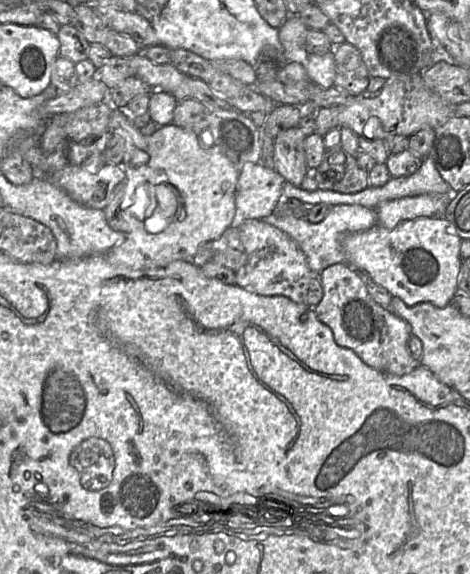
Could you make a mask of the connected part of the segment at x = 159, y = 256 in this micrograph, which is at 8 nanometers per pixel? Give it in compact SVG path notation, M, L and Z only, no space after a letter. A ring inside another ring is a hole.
M114 107L109 118L110 133L117 133L124 139L124 156L121 167L125 178L114 189L113 193L122 197L115 216L128 223L124 241L114 246L105 255L111 263L130 268L164 267L177 260L191 260L199 248L219 238L230 226L234 225L238 214L235 198L239 172L232 162L217 146L206 147L200 137L191 129L179 127L173 123L159 127L149 136L142 135L132 123L132 117L125 111ZM170 184L178 198L178 208L167 226L160 232L152 232L147 221L153 220L156 207L155 185Z

